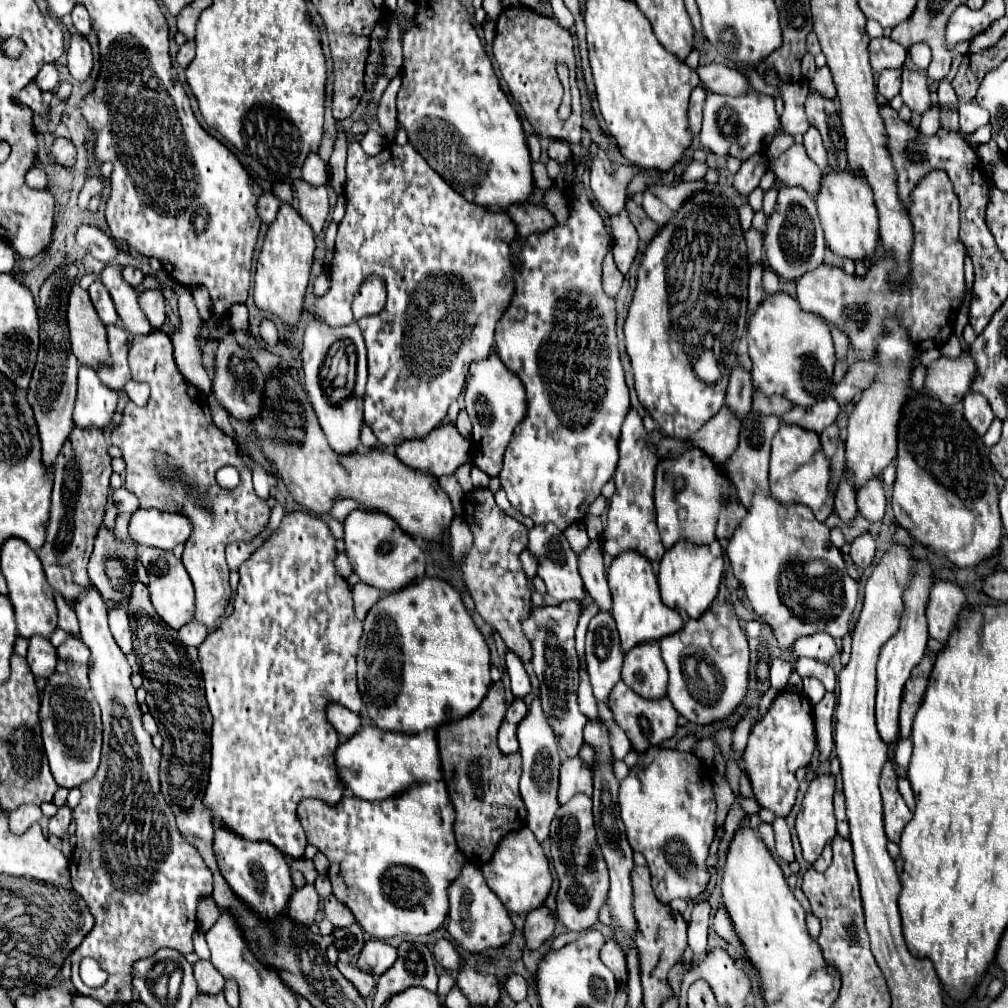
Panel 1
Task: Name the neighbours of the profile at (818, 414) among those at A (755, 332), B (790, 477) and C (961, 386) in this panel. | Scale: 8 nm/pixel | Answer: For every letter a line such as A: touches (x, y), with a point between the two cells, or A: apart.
A: touches (812, 404)
B: touches (800, 427)
C: apart

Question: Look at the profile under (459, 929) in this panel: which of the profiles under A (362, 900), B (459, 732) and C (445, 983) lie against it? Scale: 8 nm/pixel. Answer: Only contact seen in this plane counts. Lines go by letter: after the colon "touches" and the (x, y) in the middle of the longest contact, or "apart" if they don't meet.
A: touches (447, 892)
B: touches (472, 863)
C: apart

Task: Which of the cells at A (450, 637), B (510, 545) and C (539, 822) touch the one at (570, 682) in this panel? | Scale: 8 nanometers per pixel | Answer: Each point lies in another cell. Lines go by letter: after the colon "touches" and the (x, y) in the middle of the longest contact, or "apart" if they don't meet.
A: apart
B: touches (526, 635)
C: touches (550, 724)

